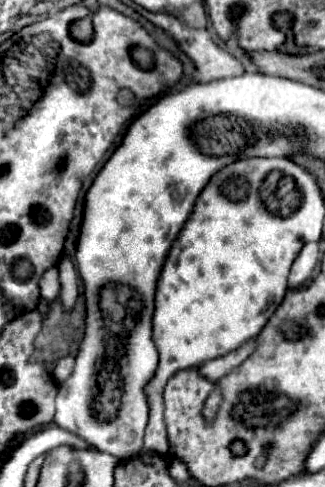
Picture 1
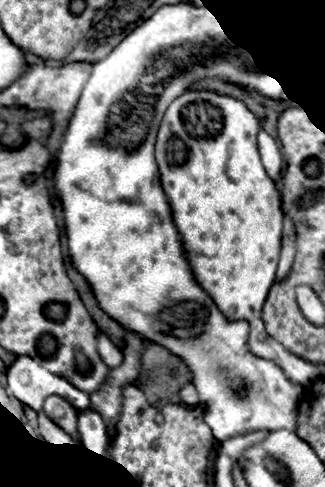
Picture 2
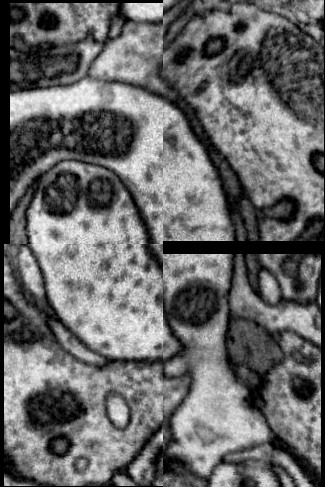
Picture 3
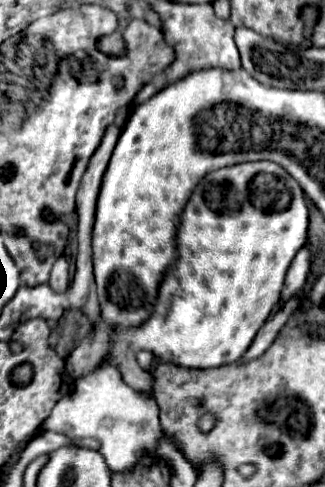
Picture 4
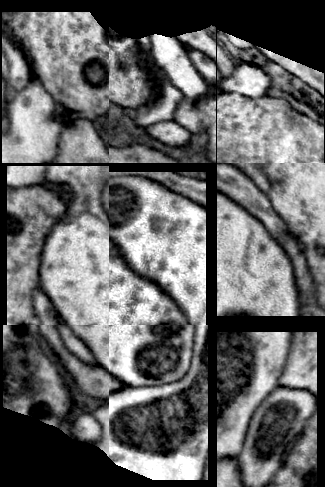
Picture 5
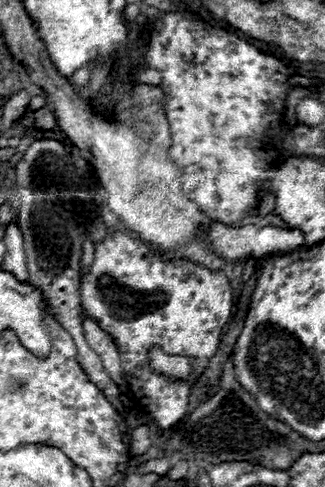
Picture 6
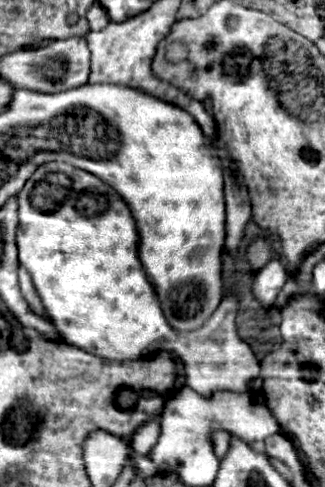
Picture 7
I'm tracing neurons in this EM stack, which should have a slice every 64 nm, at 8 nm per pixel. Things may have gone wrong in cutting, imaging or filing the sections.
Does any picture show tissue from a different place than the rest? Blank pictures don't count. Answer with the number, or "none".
6

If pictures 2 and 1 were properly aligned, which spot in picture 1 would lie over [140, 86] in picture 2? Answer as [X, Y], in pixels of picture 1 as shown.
[264, 124]

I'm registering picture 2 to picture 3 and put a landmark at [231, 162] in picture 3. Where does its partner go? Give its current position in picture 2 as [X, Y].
[56, 249]

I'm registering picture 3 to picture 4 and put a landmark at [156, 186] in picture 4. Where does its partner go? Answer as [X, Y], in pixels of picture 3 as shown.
[162, 187]

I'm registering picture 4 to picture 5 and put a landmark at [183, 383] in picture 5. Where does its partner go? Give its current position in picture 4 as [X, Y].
[281, 160]

